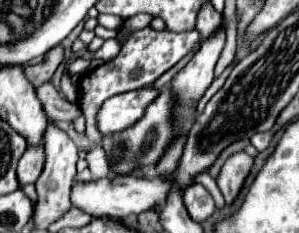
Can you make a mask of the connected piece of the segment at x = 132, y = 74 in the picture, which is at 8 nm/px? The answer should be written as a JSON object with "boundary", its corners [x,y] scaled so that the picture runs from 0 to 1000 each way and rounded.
{"boundary":[[[485,116],[465,133],[445,133],[411,185],[405,185],[405,227],[391,236],[391,253],[324,288],[304,313],[284,313],[264,365],[264,459],[291,511],[291,588],[311,614],[304,648],[291,657],[291,700],[304,725],[311,768],[344,768],[365,760],[365,700],[351,682],[351,648],[338,639],[338,622],[324,622],[338,605],[338,571],[318,545],[318,494],[338,468],[338,451],[398,399],[418,391],[445,391],[445,382],[472,382],[472,373],[498,373],[525,330],[538,330],[559,296],[572,296],[592,262],[605,262],[639,210],[645,193],[666,185],[666,142],[652,133],[625,133],[625,142],[572,142],[572,133],[518,133],[512,116]]]}

